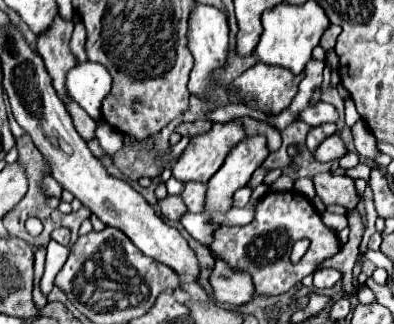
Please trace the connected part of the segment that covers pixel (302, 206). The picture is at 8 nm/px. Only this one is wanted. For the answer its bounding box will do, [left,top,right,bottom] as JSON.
[205,190,341,296]

